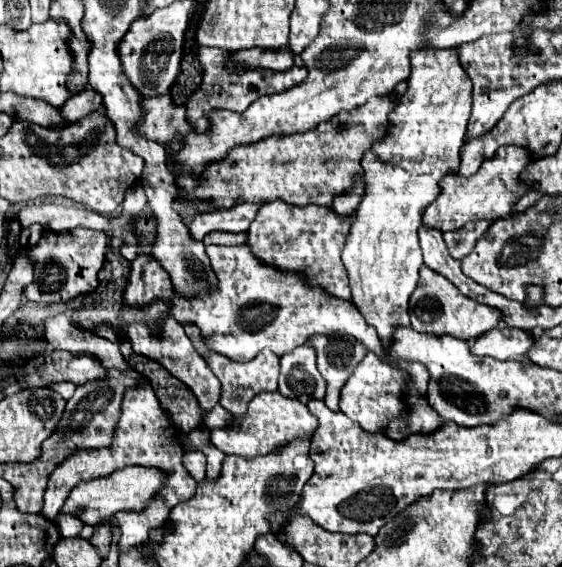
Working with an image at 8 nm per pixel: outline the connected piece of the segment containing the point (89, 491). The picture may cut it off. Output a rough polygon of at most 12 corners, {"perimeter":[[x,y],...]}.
{"perimeter":[[131,465],[81,483],[63,513],[99,525],[119,511],[141,513],[167,473]]}

